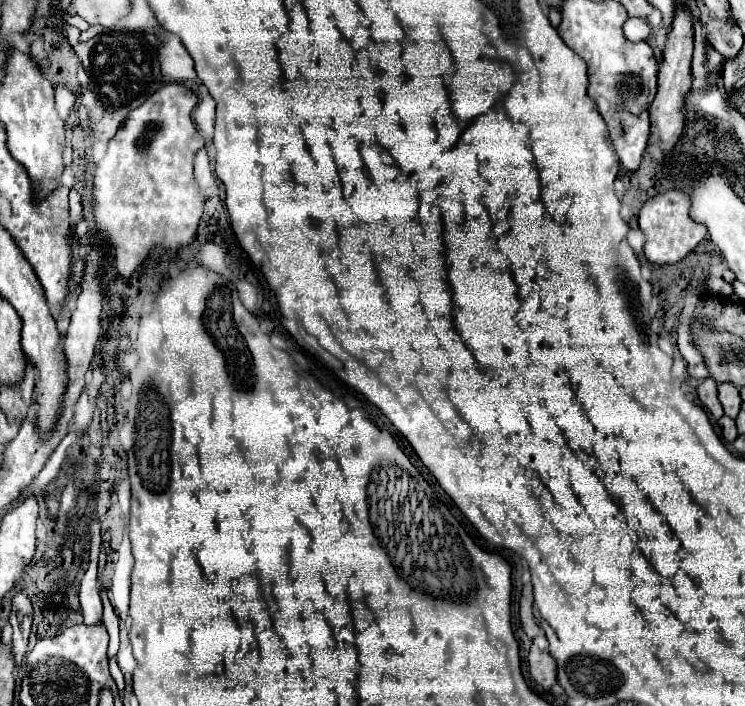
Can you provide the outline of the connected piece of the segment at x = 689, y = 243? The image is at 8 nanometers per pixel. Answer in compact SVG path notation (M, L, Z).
M671 189L665 193L655 195L649 199L639 213L639 227L645 235L645 257L651 263L665 265L665 263L677 263L681 261L687 253L691 253L707 235L705 225L695 223L689 217L689 197L683 191Z

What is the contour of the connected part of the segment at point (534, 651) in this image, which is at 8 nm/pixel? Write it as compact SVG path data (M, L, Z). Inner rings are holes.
M535 645L529 651L529 671L531 671L531 677L543 689L551 689L557 683L557 665L555 665L555 659L547 651L537 649Z

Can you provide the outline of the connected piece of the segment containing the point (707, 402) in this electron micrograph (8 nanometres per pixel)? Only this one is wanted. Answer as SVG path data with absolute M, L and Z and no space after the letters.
M707 377L699 387L697 387L697 395L701 399L701 403L707 407L707 411L715 417L715 419L721 419L723 417L723 407L717 399L717 383Z

